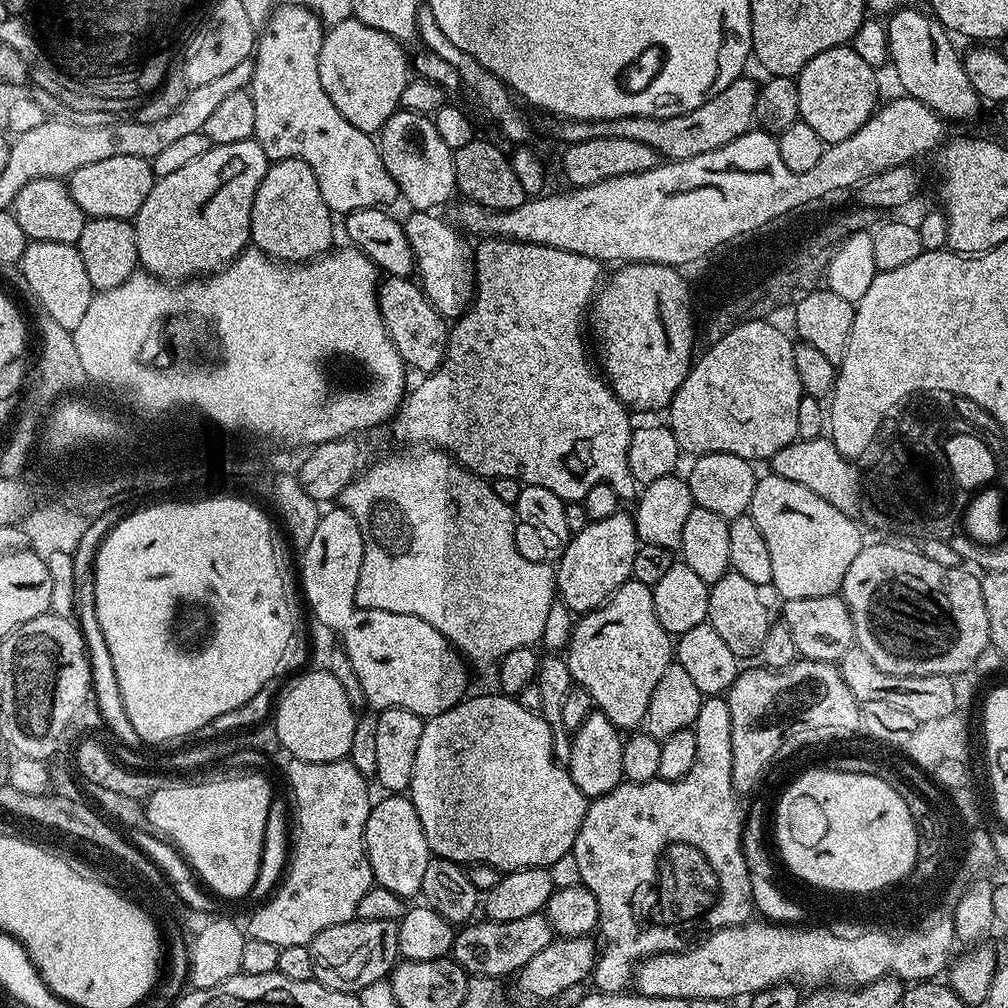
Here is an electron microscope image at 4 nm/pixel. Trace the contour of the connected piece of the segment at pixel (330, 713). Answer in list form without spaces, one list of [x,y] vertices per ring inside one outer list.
[[[317,670],[301,671],[292,679],[287,681],[288,689],[281,696],[279,693],[274,704],[274,725],[281,749],[288,751],[289,757],[306,762],[345,759],[353,741],[358,712],[346,698],[341,683],[332,674]]]

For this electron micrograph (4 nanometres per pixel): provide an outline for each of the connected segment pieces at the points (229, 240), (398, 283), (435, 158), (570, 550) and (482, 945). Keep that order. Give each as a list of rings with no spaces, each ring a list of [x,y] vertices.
[[[253,138],[246,142],[211,145],[206,154],[201,154],[194,162],[181,166],[174,174],[159,177],[134,217],[139,267],[165,282],[184,282],[218,272],[224,265],[231,264],[249,247],[252,238],[250,210],[269,163],[262,146]]]
[[[388,276],[378,284],[382,322],[409,369],[417,368],[420,374],[431,374],[444,361],[444,347],[448,345],[449,325],[439,316],[436,307],[424,296],[424,289],[415,279],[407,276]]]
[[[397,110],[380,127],[378,133],[380,157],[394,182],[400,188],[400,196],[412,203],[416,210],[436,210],[451,198],[456,187],[456,161],[454,151],[442,140],[431,115]]]
[[[624,510],[610,514],[610,518],[602,518],[588,523],[583,530],[575,533],[564,547],[554,568],[556,590],[559,599],[574,614],[592,612],[601,608],[617,592],[626,581],[632,579],[634,554],[642,541],[636,535],[636,521]]]
[[[535,912],[526,918],[514,918],[514,922],[498,922],[487,918],[481,921],[481,924],[469,922],[456,932],[456,941],[450,953],[451,959],[462,966],[469,977],[511,977],[545,946],[550,946],[554,938],[548,917],[543,912]]]

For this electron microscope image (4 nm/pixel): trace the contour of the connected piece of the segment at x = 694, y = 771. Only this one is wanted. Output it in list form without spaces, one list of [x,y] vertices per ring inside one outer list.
[[[723,695],[710,696],[705,699],[703,708],[700,708],[698,710],[698,718],[696,719],[694,725],[694,731],[696,737],[698,738],[698,755],[694,757],[694,766],[690,766],[690,774],[686,774],[685,776],[683,776],[682,778],[678,778],[677,780],[662,780],[657,778],[655,780],[651,780],[650,782],[642,782],[641,784],[621,782],[618,787],[616,787],[614,790],[610,790],[609,792],[607,792],[605,796],[595,797],[595,799],[593,799],[591,803],[589,803],[588,809],[586,810],[586,814],[582,818],[582,826],[578,830],[578,834],[576,835],[576,841],[574,842],[574,846],[572,847],[570,854],[578,862],[578,874],[580,875],[581,884],[585,884],[585,886],[587,886],[587,888],[590,890],[590,894],[594,894],[594,899],[598,902],[598,914],[600,915],[600,922],[598,925],[598,936],[599,939],[602,941],[602,951],[599,953],[599,955],[597,955],[596,968],[592,971],[590,980],[591,983],[596,983],[593,985],[595,985],[595,987],[599,989],[599,991],[625,991],[625,989],[627,989],[629,985],[633,983],[636,965],[639,964],[641,960],[645,960],[647,956],[657,956],[660,952],[674,952],[683,949],[686,944],[686,941],[684,941],[684,935],[686,935],[687,932],[701,931],[700,933],[703,933],[705,930],[732,928],[736,924],[747,924],[753,919],[754,907],[751,896],[751,880],[748,877],[747,862],[744,860],[743,846],[741,844],[741,840],[743,838],[745,817],[742,815],[742,808],[740,812],[741,797],[738,795],[736,787],[734,786],[734,782],[732,781],[732,767],[734,766],[734,758],[732,757],[732,723],[730,722],[730,706],[728,705],[727,699],[725,699]]]

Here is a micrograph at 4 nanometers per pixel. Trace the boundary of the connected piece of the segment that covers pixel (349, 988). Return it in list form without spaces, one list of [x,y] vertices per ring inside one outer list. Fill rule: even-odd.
[[[350,919],[322,930],[309,942],[312,979],[339,992],[359,994],[364,987],[385,979],[398,963],[396,920]]]

